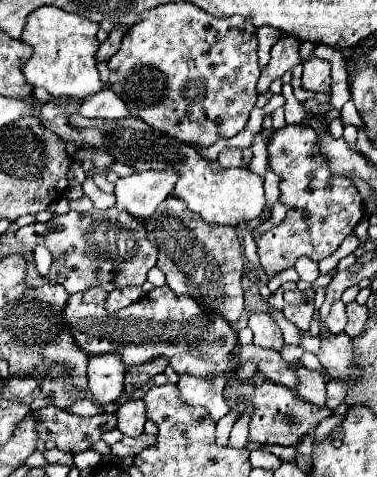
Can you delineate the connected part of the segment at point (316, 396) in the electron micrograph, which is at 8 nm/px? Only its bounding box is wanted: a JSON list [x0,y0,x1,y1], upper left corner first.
[293,362,325,406]

